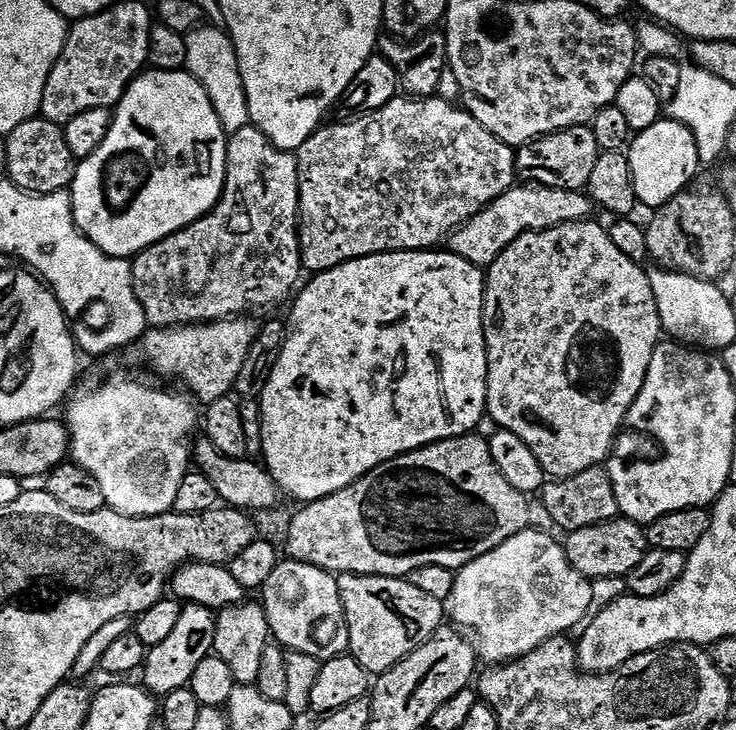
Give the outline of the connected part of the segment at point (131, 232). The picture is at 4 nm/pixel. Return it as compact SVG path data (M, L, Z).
M155 70L145 71L136 77L128 85L120 103L114 109L110 134L106 134L106 142L90 154L90 158L79 161L76 165L76 177L72 180L72 213L76 219L76 224L80 231L94 242L107 254L107 256L122 256L125 258L135 258L139 252L145 252L150 246L162 242L170 234L198 222L198 218L205 216L208 211L220 201L220 195L224 192L226 182L226 158L228 157L228 137L210 98L206 94L203 85L191 75L187 70L179 72L158 72Z

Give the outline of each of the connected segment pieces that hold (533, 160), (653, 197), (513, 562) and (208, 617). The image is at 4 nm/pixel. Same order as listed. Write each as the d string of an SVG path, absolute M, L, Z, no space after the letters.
M591 127L564 128L561 132L551 132L529 144L520 145L516 152L516 171L519 179L529 184L578 192L587 189L590 174L594 174L594 166L598 166L600 153Z
M662 118L650 126L650 130L635 133L627 145L626 155L634 178L637 201L643 207L645 204L648 210L661 208L679 192L685 191L691 185L688 183L695 178L696 171L702 168L694 134L684 124L671 118Z
M522 531L456 572L450 616L461 629L469 628L464 630L474 637L481 661L499 666L517 660L555 636L568 634L585 618L593 581L574 570L565 545L554 536L551 531Z
M184 604L173 633L158 646L147 651L142 668L143 687L153 696L163 698L174 690L191 685L198 664L213 653L217 615L209 608L197 604Z

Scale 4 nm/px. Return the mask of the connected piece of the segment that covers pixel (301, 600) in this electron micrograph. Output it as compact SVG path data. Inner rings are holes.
M284 558L274 566L274 574L266 578L262 595L271 639L281 648L310 654L321 662L348 652L350 630L342 606L342 594L333 573L306 562Z

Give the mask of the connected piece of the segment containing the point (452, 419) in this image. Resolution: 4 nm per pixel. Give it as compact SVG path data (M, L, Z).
M421 250L419 252L379 252L373 256L363 256L357 260L351 260L345 264L339 264L325 272L315 273L308 285L305 283L299 289L295 297L296 305L292 308L292 324L287 329L284 338L284 348L280 351L278 362L270 374L270 382L266 382L266 390L258 398L261 412L261 442L262 442L262 463L268 469L268 473L274 478L274 482L280 488L281 493L293 496L299 502L311 502L321 500L335 492L341 492L346 486L350 486L355 480L361 480L370 470L388 460L398 458L407 452L413 452L419 448L425 448L427 444L433 444L439 440L449 440L455 436L466 436L477 431L480 419L485 419L488 406L488 351L486 350L486 338L484 337L484 282L485 273L477 268L475 264L466 262L466 258L458 258L451 250Z

